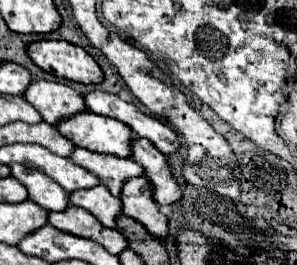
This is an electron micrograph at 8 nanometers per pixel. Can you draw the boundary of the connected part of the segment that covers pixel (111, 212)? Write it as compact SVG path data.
M104 184L72 192L70 204L86 208L108 228L116 228L116 216L122 212L122 200L114 198Z

